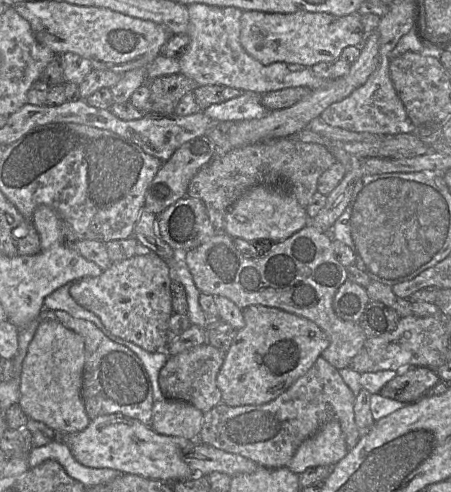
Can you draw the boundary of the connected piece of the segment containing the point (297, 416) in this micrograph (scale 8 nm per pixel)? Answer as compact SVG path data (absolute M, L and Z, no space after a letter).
M321 355L312 367L274 400L261 405L228 406L219 403L204 413L198 436L201 443L239 454L266 468L285 467L298 446L325 423L337 420L345 436L348 452L361 438L355 422L356 396L344 382L339 370Z

